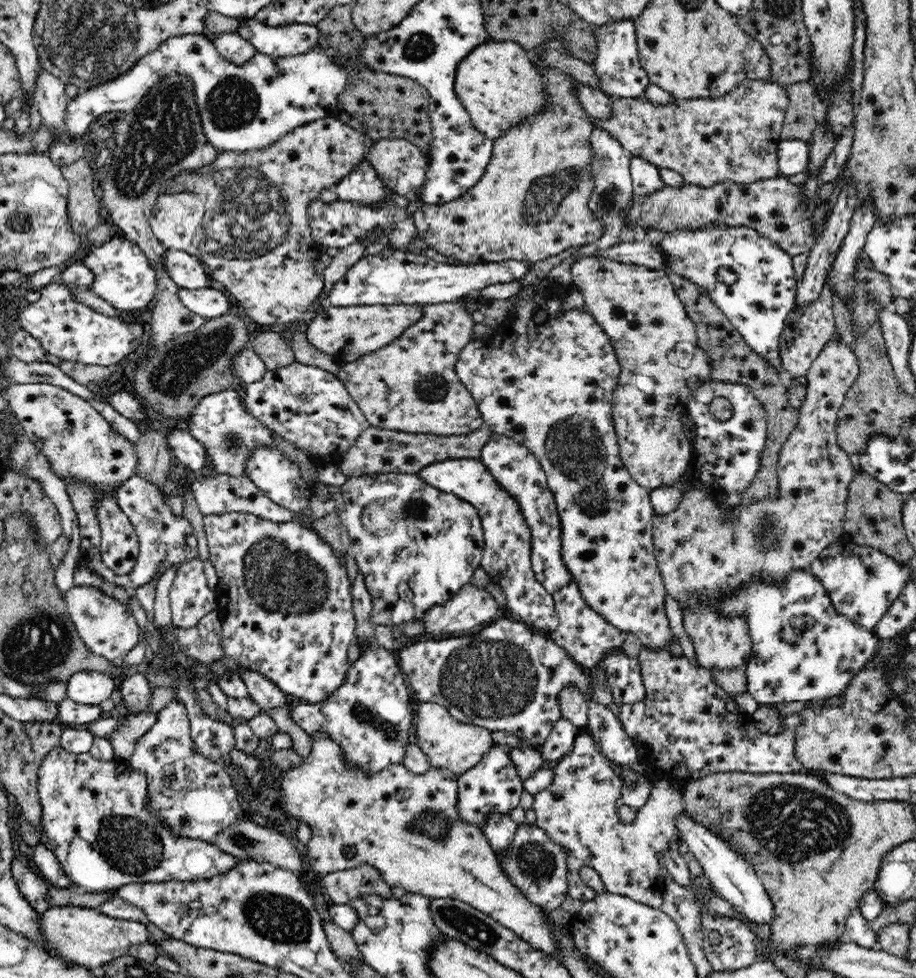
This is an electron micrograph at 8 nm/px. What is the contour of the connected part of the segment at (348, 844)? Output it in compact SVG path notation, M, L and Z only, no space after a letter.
M317 733L313 737L313 744L310 755L302 759L302 762L287 771L284 771L282 778L278 778L278 786L280 790L280 801L282 808L294 818L299 821L308 824L312 831L312 837L306 844L306 854L304 856L304 862L306 869L311 870L315 873L315 879L319 880L320 877L326 876L331 872L340 872L340 870L348 870L350 868L358 868L358 866L364 866L364 864L369 864L373 866L384 882L388 886L398 886L407 890L408 893L412 892L414 894L421 894L428 898L453 898L466 904L472 905L475 909L480 910L484 914L493 918L500 925L512 930L516 935L518 935L522 940L525 940L533 946L536 950L540 949L546 954L551 954L554 958L558 959L558 947L556 947L556 941L554 941L555 935L555 923L550 921L544 913L544 909L534 904L529 898L526 898L525 894L520 892L514 883L509 881L509 878L503 873L502 867L500 866L498 857L496 856L496 851L490 846L486 835L483 830L472 823L462 821L460 813L458 813L458 800L459 800L459 789L458 780L459 775L453 773L446 768L434 768L430 767L430 770L426 774L414 774L410 772L403 764L392 764L384 770L380 770L378 774L372 774L372 776L367 776L363 770L355 768L353 764L349 764L345 760L343 755L342 747L334 742L334 739L330 738L328 735L322 733Z

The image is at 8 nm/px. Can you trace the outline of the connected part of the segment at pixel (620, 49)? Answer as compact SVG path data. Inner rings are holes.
M618 20L604 26L592 28L596 37L596 58L594 58L594 71L600 79L600 90L612 97L639 98L651 82L648 73L642 68L637 49L637 36L635 24L632 20Z

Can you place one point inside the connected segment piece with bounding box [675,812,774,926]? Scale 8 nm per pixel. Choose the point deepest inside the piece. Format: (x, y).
(732, 877)

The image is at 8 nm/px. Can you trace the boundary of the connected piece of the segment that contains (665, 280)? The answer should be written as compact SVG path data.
M602 255L582 256L573 262L569 271L572 284L582 293L586 312L594 317L610 339L621 368L613 394L613 423L623 465L644 488L654 490L660 486L672 486L683 479L694 455L694 448L685 439L686 430L680 418L689 412L686 406L697 388L696 384L702 385L712 379L710 357L698 345L692 348L694 352L687 368L668 361L670 352L674 352L680 342L686 342L686 346L696 344L696 325L688 317L667 271L616 262Z

